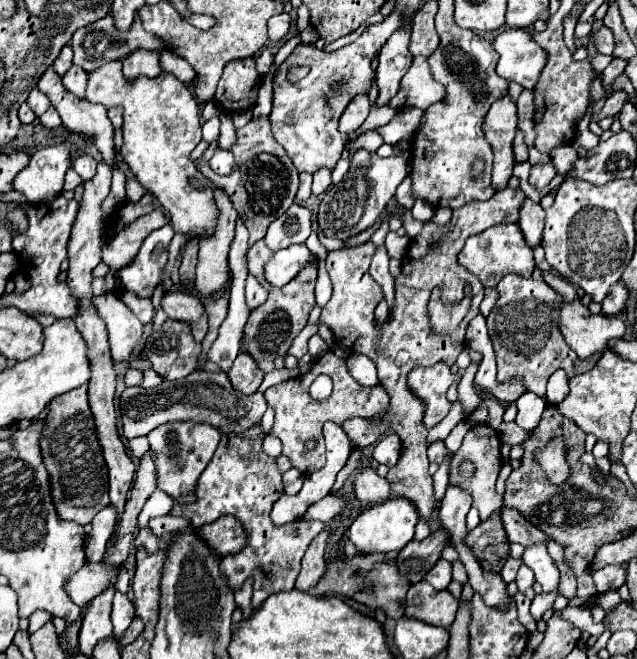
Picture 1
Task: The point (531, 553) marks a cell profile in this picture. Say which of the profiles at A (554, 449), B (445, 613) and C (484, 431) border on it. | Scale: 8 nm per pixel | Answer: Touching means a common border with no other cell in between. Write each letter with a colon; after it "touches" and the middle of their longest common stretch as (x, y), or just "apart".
A: apart
B: apart
C: apart

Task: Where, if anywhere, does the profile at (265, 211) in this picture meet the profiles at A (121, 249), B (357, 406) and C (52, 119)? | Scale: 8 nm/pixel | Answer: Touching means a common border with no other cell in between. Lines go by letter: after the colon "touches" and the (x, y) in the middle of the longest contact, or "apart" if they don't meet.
A: apart
B: apart
C: apart

